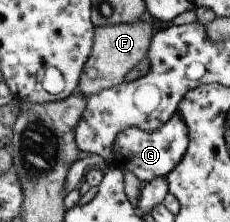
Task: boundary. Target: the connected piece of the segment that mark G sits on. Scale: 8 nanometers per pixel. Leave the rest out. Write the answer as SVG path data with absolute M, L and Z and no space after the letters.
M176 112L155 133L147 133L134 127L123 130L114 141L113 160L112 162L107 162L107 164L118 167L123 172L130 170L141 181L150 182L156 177L166 177L167 174L170 174L176 168L176 165L186 152L188 143L187 128L181 116Z

